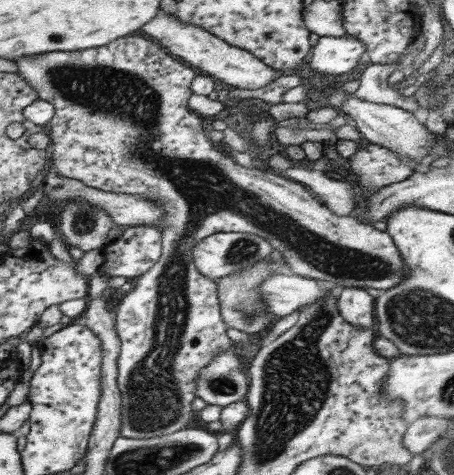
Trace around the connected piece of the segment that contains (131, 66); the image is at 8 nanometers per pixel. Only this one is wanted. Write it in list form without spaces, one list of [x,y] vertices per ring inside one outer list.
[[[127,36],[119,38],[117,43],[110,43],[108,46],[99,47],[99,49],[89,49],[81,51],[54,51],[51,54],[39,54],[17,58],[16,67],[18,73],[37,89],[40,99],[56,105],[56,116],[48,126],[48,135],[51,138],[50,149],[53,151],[51,157],[51,167],[54,167],[63,177],[78,179],[86,183],[89,187],[95,187],[104,191],[113,193],[130,193],[131,195],[140,195],[149,201],[156,201],[164,205],[167,217],[163,219],[162,242],[163,251],[159,261],[147,273],[140,275],[134,280],[134,288],[128,292],[120,301],[116,310],[117,327],[119,337],[121,338],[122,352],[119,357],[119,375],[118,386],[122,393],[122,432],[121,436],[129,436],[133,439],[153,439],[163,435],[171,435],[177,431],[189,427],[189,423],[195,417],[193,411],[193,401],[197,399],[197,384],[202,370],[217,358],[222,351],[234,349],[238,345],[227,337],[228,324],[224,322],[222,305],[220,304],[220,294],[218,282],[207,276],[204,276],[197,267],[193,257],[194,247],[206,237],[221,232],[243,232],[259,235],[259,237],[268,239],[275,251],[283,254],[285,261],[291,269],[291,273],[297,274],[314,280],[333,281],[347,287],[375,288],[377,290],[388,290],[400,284],[406,276],[407,263],[404,262],[404,256],[401,255],[400,248],[394,242],[392,235],[387,231],[379,231],[371,224],[361,222],[356,215],[341,217],[335,215],[334,211],[329,210],[324,203],[319,203],[315,193],[302,183],[291,180],[281,174],[274,174],[267,168],[243,167],[235,163],[231,157],[225,157],[213,142],[207,139],[203,121],[189,111],[189,99],[193,94],[193,81],[198,76],[191,67],[185,67],[181,61],[173,59],[171,53],[167,55],[167,49],[163,53],[162,45],[157,45],[157,41],[149,41],[145,37]]]

